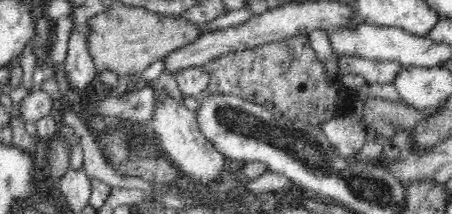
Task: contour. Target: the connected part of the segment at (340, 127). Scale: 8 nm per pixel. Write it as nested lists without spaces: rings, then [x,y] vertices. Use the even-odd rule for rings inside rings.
[[[348,115],[337,116],[318,124],[326,138],[335,145],[342,157],[349,159],[356,155],[366,141],[365,122]]]

